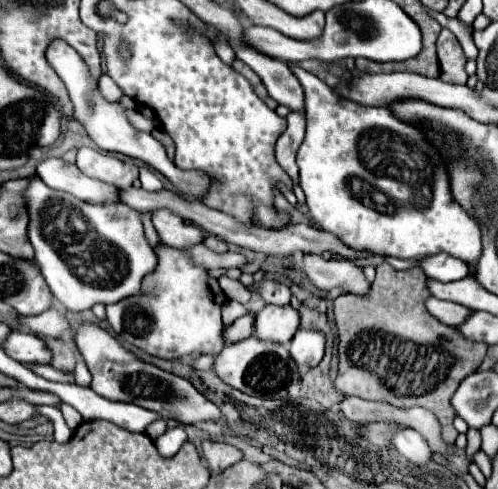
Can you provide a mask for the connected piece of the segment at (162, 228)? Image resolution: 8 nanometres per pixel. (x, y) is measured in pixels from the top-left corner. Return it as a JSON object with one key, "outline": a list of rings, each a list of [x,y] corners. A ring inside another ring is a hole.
{"outline":[[[157,209],[153,211],[153,225],[161,239],[161,243],[175,247],[175,249],[187,249],[197,243],[203,243],[203,231],[197,225],[185,225],[185,221],[179,215]]]}

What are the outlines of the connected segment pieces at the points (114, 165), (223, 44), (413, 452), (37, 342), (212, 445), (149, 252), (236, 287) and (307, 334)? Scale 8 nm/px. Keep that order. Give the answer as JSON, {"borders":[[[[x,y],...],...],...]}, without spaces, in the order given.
{"borders":[[[[81,147],[77,151],[75,165],[85,175],[121,189],[131,187],[131,183],[139,177],[139,167],[135,163],[121,161],[111,153],[103,153],[91,147]]],[[[219,39],[219,41],[215,41],[213,43],[215,45],[215,51],[217,51],[217,55],[227,63],[227,65],[231,65],[233,63],[233,59],[235,59],[235,53],[233,53],[233,49],[231,49],[231,45],[227,43],[227,41],[223,41],[223,39]]],[[[399,429],[393,437],[393,445],[401,455],[405,455],[411,463],[423,467],[427,461],[431,461],[431,449],[427,441],[415,431],[415,429]]],[[[13,331],[3,349],[21,363],[51,363],[53,351],[45,345],[45,341],[37,335],[29,335],[23,331]]],[[[209,439],[203,441],[203,455],[207,459],[211,473],[221,473],[223,469],[227,469],[243,459],[241,449],[221,443],[221,441],[209,441]]],[[[37,175],[29,177],[23,197],[29,211],[27,235],[35,249],[35,261],[41,267],[51,293],[67,311],[77,313],[91,309],[95,303],[117,303],[119,299],[137,295],[141,291],[141,279],[155,269],[157,255],[143,235],[139,211],[133,211],[125,203],[85,203],[73,195],[47,187]]],[[[219,277],[219,285],[221,289],[225,291],[225,295],[233,301],[239,301],[239,303],[247,303],[251,293],[249,289],[241,283],[241,281],[235,281],[235,279],[229,279],[229,277]]],[[[299,329],[291,339],[289,351],[297,365],[315,367],[325,353],[325,333],[319,329]]]]}

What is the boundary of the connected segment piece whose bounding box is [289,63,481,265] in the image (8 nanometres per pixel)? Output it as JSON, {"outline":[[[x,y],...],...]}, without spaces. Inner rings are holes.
{"outline":[[[289,63],[293,75],[299,79],[305,91],[307,111],[307,135],[297,153],[299,185],[307,195],[307,207],[319,229],[337,235],[347,247],[357,251],[369,251],[371,255],[391,255],[399,259],[425,259],[437,253],[453,255],[467,265],[477,263],[481,257],[481,227],[477,219],[469,217],[463,207],[453,199],[449,187],[449,173],[439,151],[425,139],[425,133],[411,123],[401,121],[391,109],[365,107],[339,97],[319,77]],[[351,181],[363,181],[389,197],[395,211],[379,213],[373,207],[363,205],[351,193]]]}

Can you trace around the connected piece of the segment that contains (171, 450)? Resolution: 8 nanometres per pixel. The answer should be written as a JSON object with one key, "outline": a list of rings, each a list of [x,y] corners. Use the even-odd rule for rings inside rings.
{"outline":[[[173,427],[167,429],[159,439],[155,439],[155,447],[162,457],[172,457],[187,443],[187,433],[185,427]]]}

